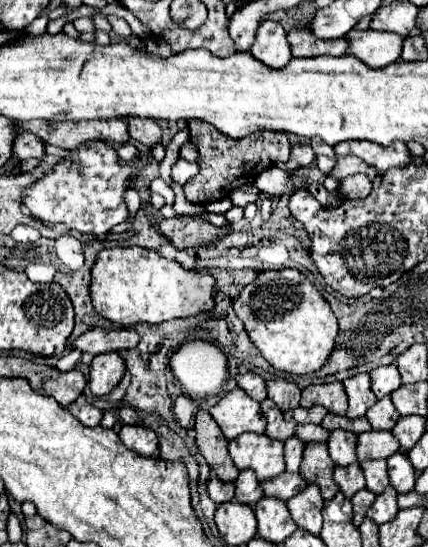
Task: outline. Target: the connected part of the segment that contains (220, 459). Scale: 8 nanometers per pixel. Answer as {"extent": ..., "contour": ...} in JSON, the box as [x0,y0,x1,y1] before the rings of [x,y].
{"extent":[195,411,239,481],"contour":[[[199,411],[195,417],[195,431],[197,431],[197,447],[199,453],[207,459],[215,475],[223,481],[235,481],[239,475],[239,469],[229,457],[227,451],[227,437],[223,437],[219,425],[213,421],[213,417],[207,411]]]}

